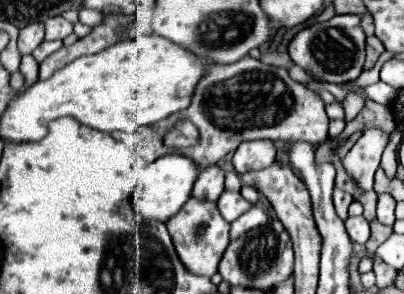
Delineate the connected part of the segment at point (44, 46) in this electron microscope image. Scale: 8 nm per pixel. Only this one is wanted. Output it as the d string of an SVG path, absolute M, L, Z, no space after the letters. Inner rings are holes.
M44 40L34 52L32 52L32 56L36 58L36 62L40 64L44 58L48 58L52 52L56 52L56 50L60 50L62 48L62 42L60 40L54 40L54 42L48 42L48 40Z

